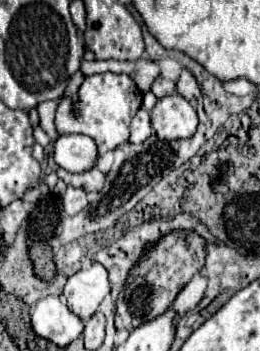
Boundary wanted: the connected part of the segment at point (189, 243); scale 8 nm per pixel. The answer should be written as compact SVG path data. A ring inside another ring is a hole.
M173 231L171 235L163 237L157 247L153 247L137 267L131 269L125 289L121 291L117 299L117 315L115 315L115 327L117 329L135 329L159 315L163 315L171 303L175 301L177 293L183 289L183 285L199 273L199 269L205 263L205 241L187 231Z

